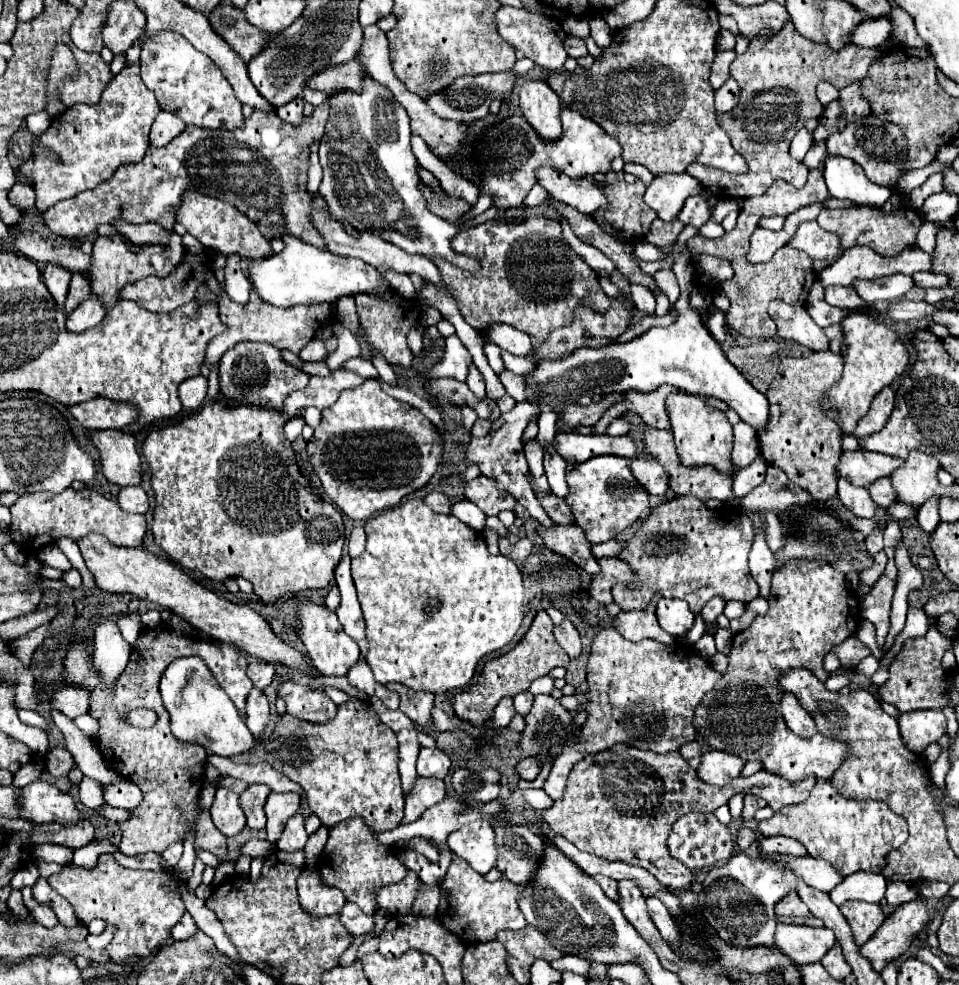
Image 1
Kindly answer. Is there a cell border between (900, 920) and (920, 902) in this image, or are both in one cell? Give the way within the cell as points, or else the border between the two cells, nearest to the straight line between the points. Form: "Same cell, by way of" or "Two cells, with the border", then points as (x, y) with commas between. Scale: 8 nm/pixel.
Same cell, by way of (908, 910)

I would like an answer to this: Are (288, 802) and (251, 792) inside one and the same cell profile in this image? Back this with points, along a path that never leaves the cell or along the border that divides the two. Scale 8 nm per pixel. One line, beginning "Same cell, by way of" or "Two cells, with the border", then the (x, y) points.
Two cells, with the border (265, 828), (267, 818), (264, 810), (264, 804), (266, 803), (268, 796), (271, 794), (271, 791)

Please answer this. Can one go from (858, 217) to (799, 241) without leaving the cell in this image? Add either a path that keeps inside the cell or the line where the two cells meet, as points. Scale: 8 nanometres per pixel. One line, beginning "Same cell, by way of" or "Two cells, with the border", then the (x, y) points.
Two cells, with the border (817, 219), (818, 224), (824, 230), (836, 233), (837, 237), (840, 237), (841, 247), (844, 249)

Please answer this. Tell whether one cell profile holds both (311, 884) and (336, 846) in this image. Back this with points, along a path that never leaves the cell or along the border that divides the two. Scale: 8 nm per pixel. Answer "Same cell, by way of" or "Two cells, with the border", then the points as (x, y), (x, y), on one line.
Two cells, with the border (316, 868), (321, 874), (321, 879), (324, 879), (326, 884), (339, 888), (344, 893), (347, 901)

